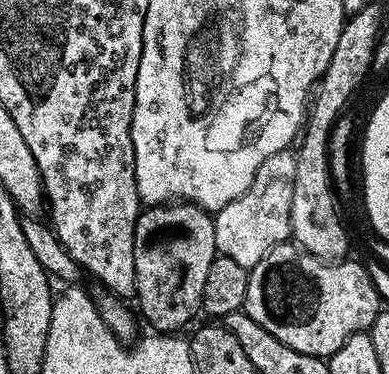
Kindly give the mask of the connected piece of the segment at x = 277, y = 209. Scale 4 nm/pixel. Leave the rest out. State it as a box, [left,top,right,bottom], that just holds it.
[214,150,298,269]

